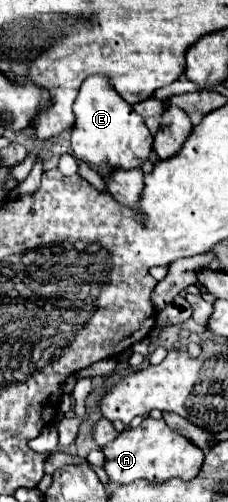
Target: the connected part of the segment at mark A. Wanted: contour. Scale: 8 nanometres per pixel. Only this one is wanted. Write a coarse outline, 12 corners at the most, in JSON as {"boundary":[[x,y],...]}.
{"boundary":[[146,417],[102,447],[110,481],[198,475],[204,451]]}

